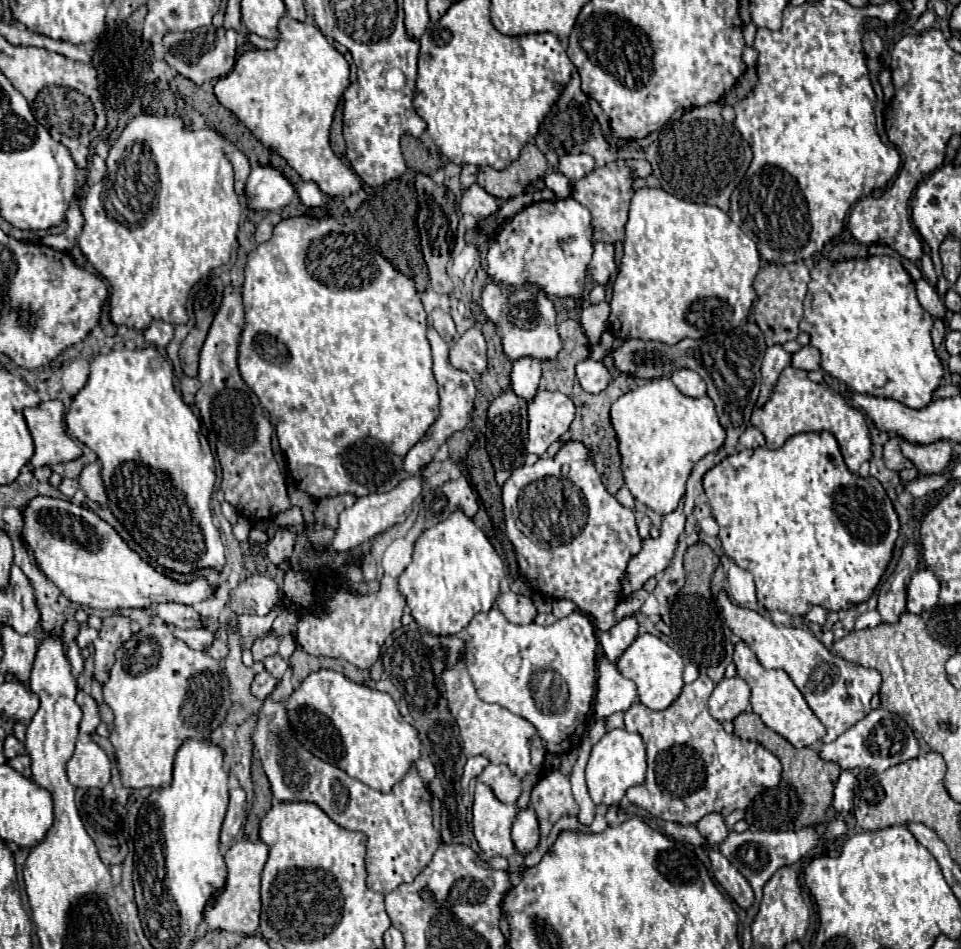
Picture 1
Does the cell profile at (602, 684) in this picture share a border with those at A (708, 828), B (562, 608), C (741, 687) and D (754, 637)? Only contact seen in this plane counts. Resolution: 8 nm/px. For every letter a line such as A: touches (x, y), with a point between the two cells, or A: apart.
A: apart
B: apart
C: apart
D: apart

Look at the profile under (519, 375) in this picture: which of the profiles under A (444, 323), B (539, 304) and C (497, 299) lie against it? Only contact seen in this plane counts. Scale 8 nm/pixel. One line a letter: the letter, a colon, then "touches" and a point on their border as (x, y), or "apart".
A: apart
B: touches (528, 355)
C: apart

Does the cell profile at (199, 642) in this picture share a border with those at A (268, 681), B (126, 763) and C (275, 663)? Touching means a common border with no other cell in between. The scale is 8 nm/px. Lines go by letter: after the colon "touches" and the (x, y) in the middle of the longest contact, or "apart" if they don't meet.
A: apart
B: touches (185, 641)
C: apart

